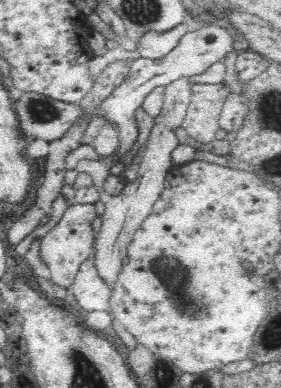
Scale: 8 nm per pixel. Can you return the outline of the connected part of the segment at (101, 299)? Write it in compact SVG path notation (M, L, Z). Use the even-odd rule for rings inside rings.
M94 256L88 257L79 268L79 272L66 291L74 308L78 312L92 310L109 312L108 302L112 288L100 277L97 266L94 264Z

